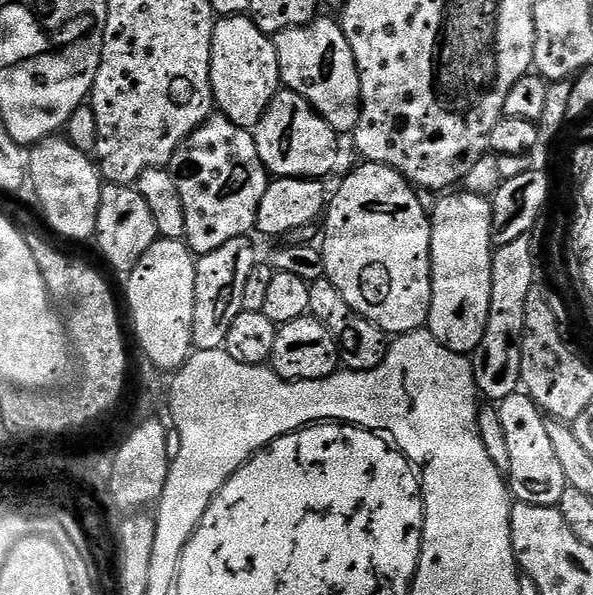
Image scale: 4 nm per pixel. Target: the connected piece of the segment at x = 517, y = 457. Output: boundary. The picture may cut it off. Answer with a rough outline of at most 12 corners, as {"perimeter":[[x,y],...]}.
{"perimeter":[[527,392],[499,401],[519,503],[556,506],[569,488],[546,417]]}

